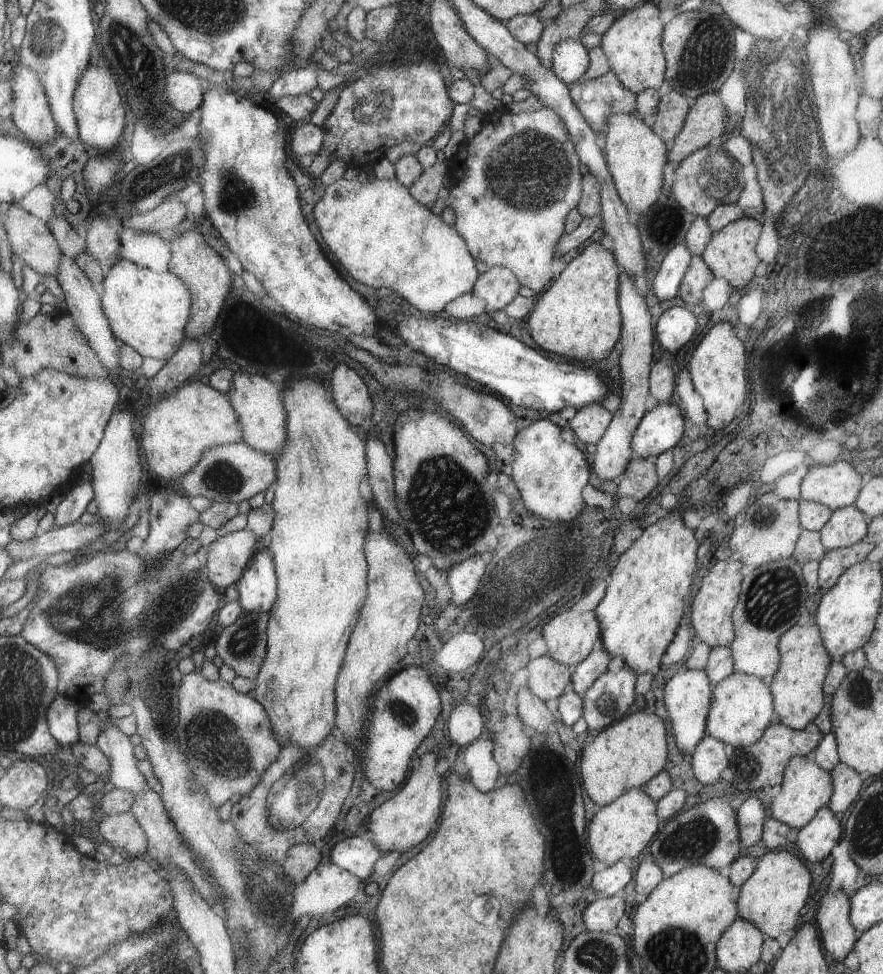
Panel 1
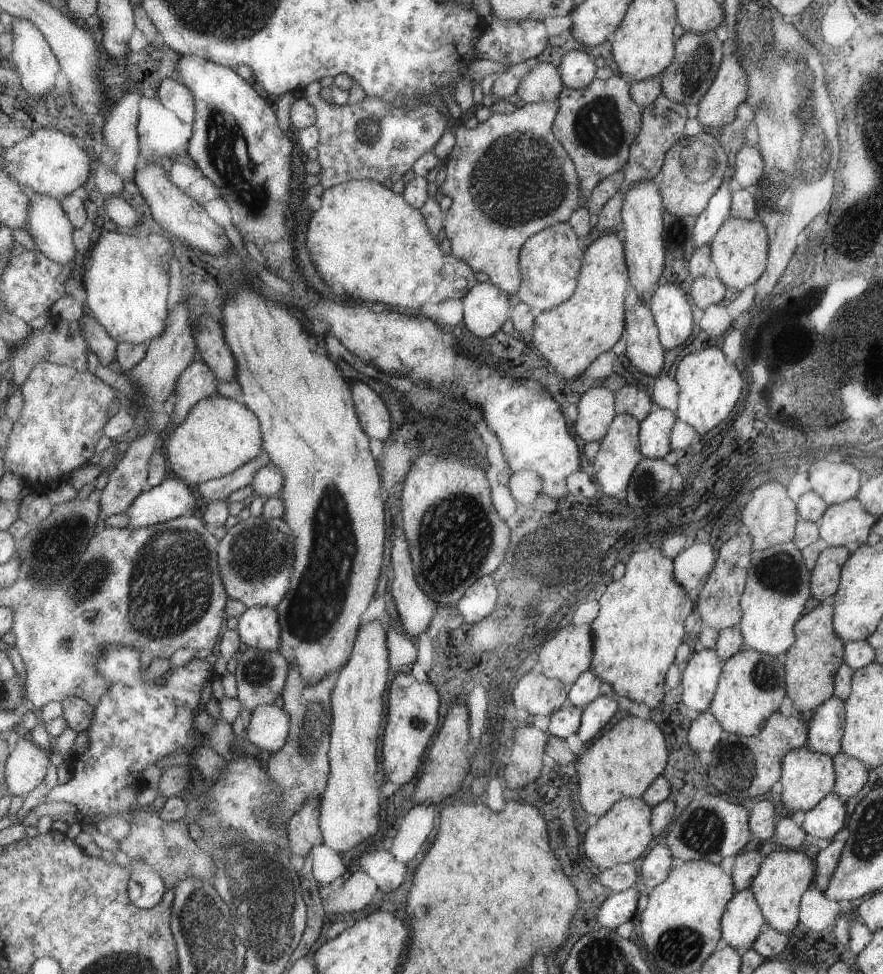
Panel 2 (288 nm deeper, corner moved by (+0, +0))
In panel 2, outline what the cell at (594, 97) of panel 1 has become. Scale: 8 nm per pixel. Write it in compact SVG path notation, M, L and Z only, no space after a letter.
M621 76L609 80L595 80L585 90L565 88L561 94L561 114L555 124L557 138L571 152L577 162L583 186L583 204L589 206L593 190L609 176L621 172L631 160L631 148L641 136L645 124L645 110L633 98L633 82Z

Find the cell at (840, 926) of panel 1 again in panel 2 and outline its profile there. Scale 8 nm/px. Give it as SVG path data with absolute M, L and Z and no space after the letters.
M829 792L815 808L805 812L805 818L801 822L801 830L805 834L811 834L815 838L829 842L829 846L819 850L819 854L815 858L815 864L817 864L815 880L817 880L817 888L823 892L823 896L825 896L829 880L841 860L845 842L831 842L831 840L835 840L837 830L843 826L843 820L845 820L843 804L835 792Z

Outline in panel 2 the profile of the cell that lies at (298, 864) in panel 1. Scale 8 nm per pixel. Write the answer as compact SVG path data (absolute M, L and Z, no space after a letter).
M311 798L309 804L293 816L287 826L289 850L293 856L305 858L317 846L325 844L325 834L321 830L321 798Z

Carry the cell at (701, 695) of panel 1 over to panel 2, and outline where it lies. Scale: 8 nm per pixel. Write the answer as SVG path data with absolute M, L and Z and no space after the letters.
M717 650L695 652L695 656L689 660L689 666L685 668L685 674L681 674L681 696L687 710L697 714L711 712L713 698L721 684L721 666L723 660Z

